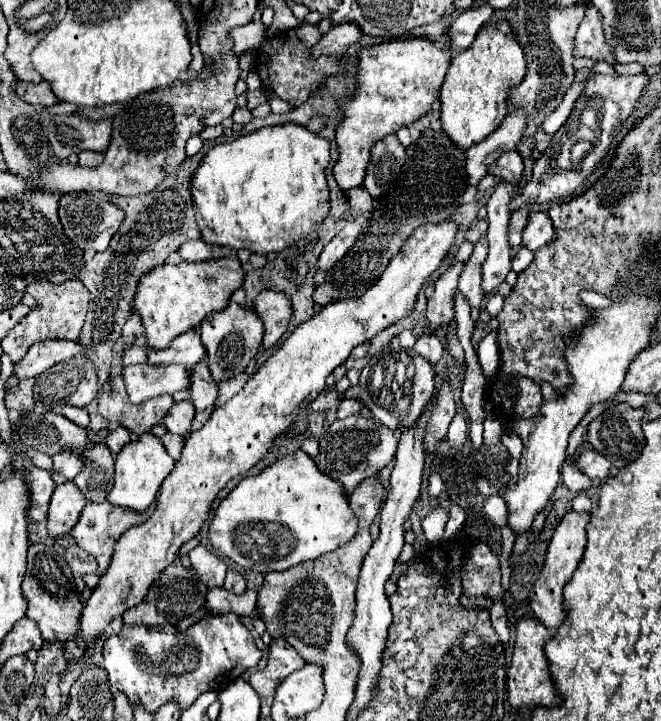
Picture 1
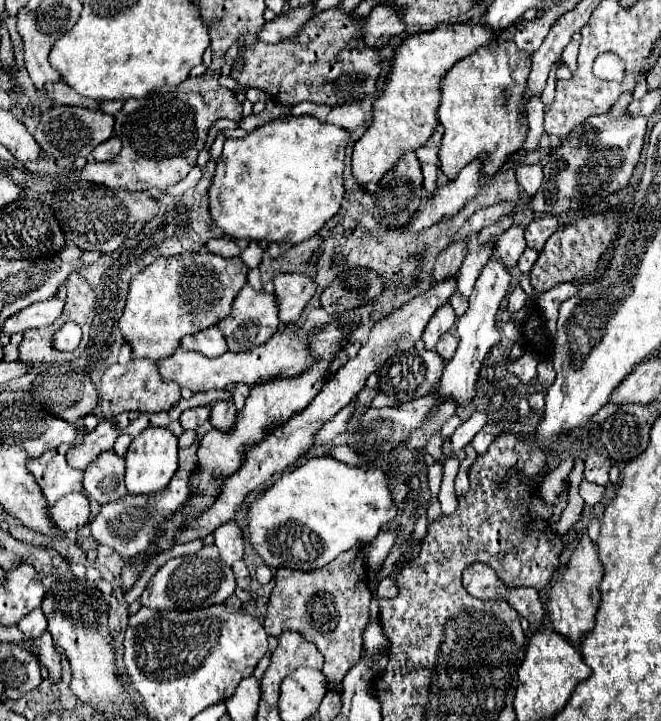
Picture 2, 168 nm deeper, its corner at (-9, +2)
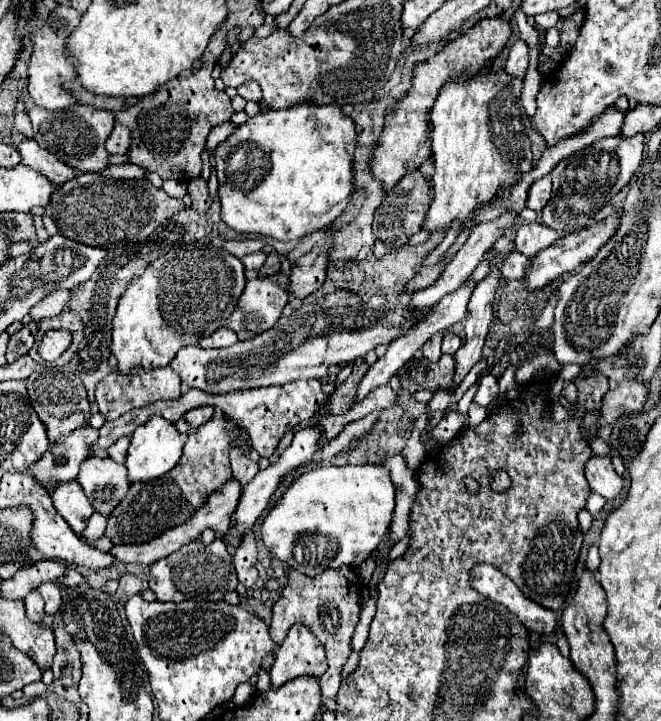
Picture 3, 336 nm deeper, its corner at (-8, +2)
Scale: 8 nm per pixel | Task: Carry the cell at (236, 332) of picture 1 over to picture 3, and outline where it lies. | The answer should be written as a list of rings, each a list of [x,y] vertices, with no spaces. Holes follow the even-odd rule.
[[[258,276],[248,280],[236,310],[228,318],[228,328],[232,328],[240,340],[254,338],[278,322],[286,304],[288,292],[272,278]]]

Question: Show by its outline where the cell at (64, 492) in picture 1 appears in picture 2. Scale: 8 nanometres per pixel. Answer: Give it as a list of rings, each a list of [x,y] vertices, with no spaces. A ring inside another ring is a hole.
[[[71,492],[49,510],[51,520],[61,532],[77,532],[89,522],[89,502],[81,492]]]

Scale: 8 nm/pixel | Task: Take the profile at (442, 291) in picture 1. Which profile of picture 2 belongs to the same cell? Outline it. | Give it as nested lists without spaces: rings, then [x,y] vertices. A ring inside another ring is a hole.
[[[445,302],[445,304],[433,314],[433,318],[429,320],[429,324],[427,324],[425,332],[423,332],[425,348],[427,348],[427,350],[433,350],[435,344],[439,342],[439,338],[441,338],[445,332],[449,332],[449,328],[455,324],[455,320],[457,320],[457,316],[455,316],[453,306],[451,306],[449,302]]]

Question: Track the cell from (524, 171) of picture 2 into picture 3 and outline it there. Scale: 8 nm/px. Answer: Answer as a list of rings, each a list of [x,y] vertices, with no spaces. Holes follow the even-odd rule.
[[[544,176],[540,180],[536,180],[530,190],[528,190],[528,200],[526,200],[526,206],[536,210],[536,212],[542,212],[542,208],[546,206],[548,198],[550,198],[550,192],[552,192],[552,178],[550,176]]]

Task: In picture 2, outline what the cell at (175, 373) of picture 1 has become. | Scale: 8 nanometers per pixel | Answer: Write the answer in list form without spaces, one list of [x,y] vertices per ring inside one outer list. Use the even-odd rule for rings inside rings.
[[[289,328],[273,334],[263,346],[257,346],[247,352],[225,352],[217,358],[205,358],[203,354],[177,350],[173,356],[163,358],[157,362],[157,372],[161,374],[163,382],[177,382],[193,392],[207,392],[207,390],[225,390],[233,384],[247,384],[255,386],[257,382],[271,380],[275,376],[293,376],[303,372],[307,366],[313,364],[313,358],[307,350],[309,336],[297,336]]]

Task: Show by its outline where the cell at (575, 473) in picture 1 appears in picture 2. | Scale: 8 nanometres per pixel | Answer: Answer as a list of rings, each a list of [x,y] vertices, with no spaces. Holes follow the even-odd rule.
[[[587,480],[581,482],[579,492],[581,492],[581,498],[585,500],[585,504],[589,504],[589,506],[595,506],[597,502],[601,502],[601,496],[603,496],[603,488],[599,484],[593,484]]]

